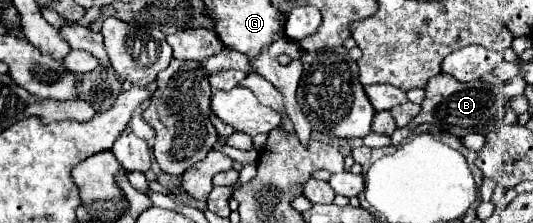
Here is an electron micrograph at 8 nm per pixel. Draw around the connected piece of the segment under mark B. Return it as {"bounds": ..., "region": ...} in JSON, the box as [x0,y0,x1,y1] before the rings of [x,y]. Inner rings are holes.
{"bounds":[390,74,516,144],"region":[[[438,74],[434,78],[428,80],[426,84],[426,98],[422,102],[422,110],[420,114],[410,120],[404,128],[398,128],[390,138],[392,144],[400,144],[402,138],[406,138],[408,134],[412,134],[420,124],[436,124],[442,132],[450,132],[454,136],[466,136],[470,132],[476,134],[488,134],[494,132],[494,128],[504,128],[516,122],[516,114],[512,112],[508,100],[502,96],[500,88],[486,84],[482,80],[476,82],[468,82],[462,84],[458,80],[454,80],[454,76],[450,74]]]}

